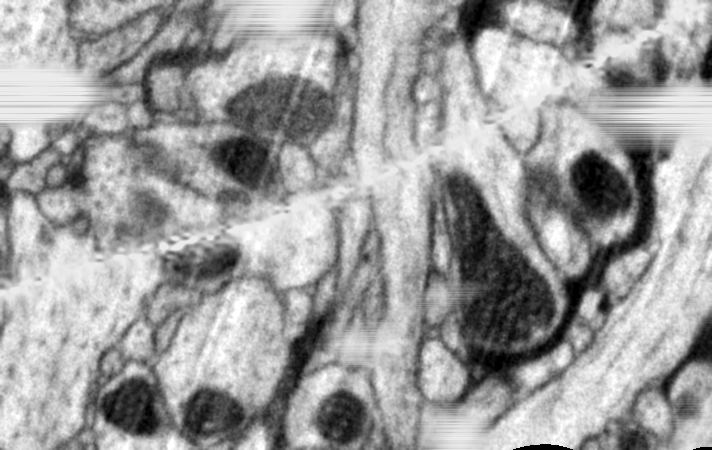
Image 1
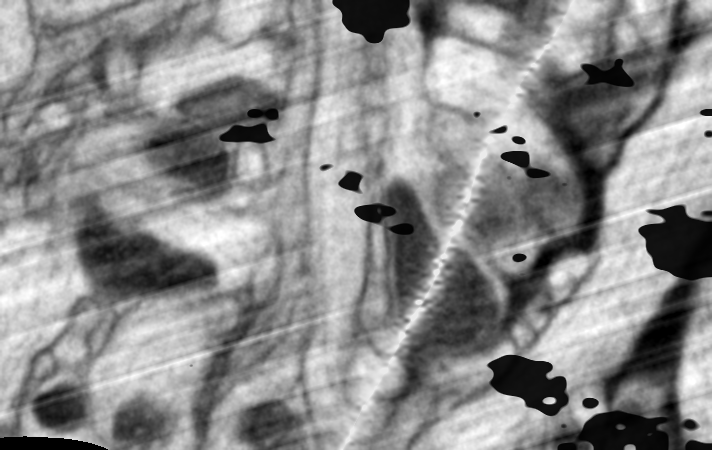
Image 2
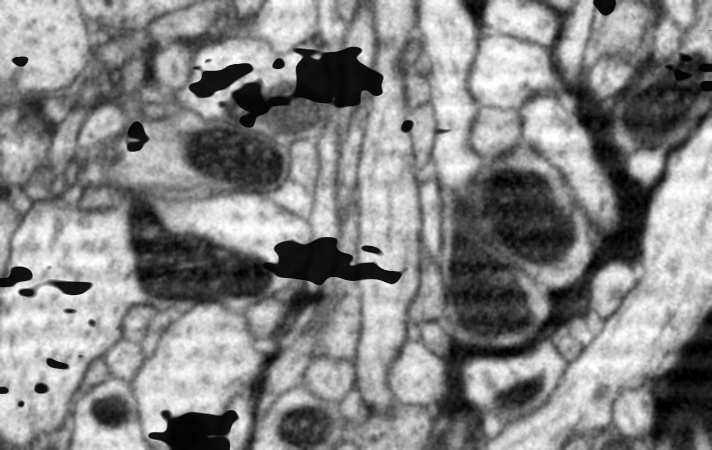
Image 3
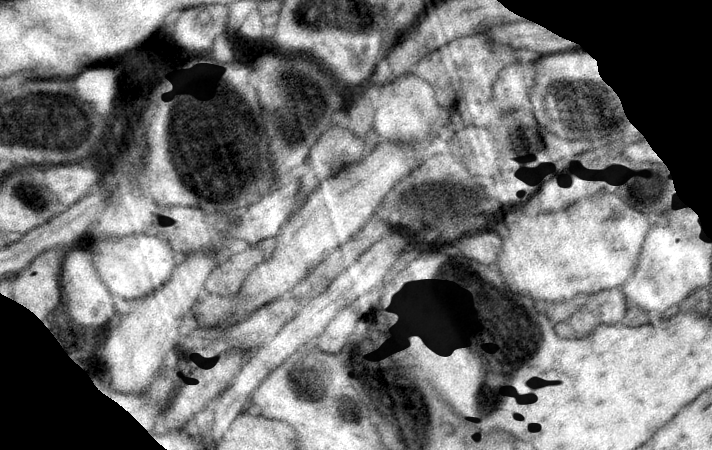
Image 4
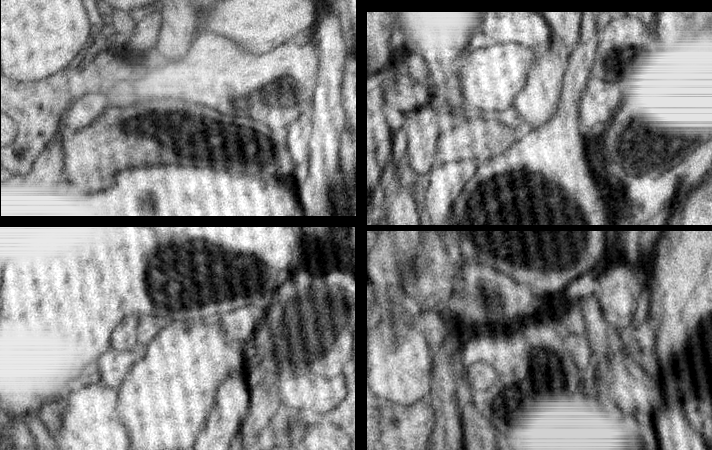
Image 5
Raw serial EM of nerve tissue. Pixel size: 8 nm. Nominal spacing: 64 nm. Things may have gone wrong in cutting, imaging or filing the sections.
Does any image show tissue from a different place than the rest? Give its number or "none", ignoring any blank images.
none

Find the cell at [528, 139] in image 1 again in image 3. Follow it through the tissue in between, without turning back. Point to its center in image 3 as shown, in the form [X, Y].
[493, 130]

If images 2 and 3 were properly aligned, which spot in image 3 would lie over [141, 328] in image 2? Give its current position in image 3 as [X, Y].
[196, 332]

